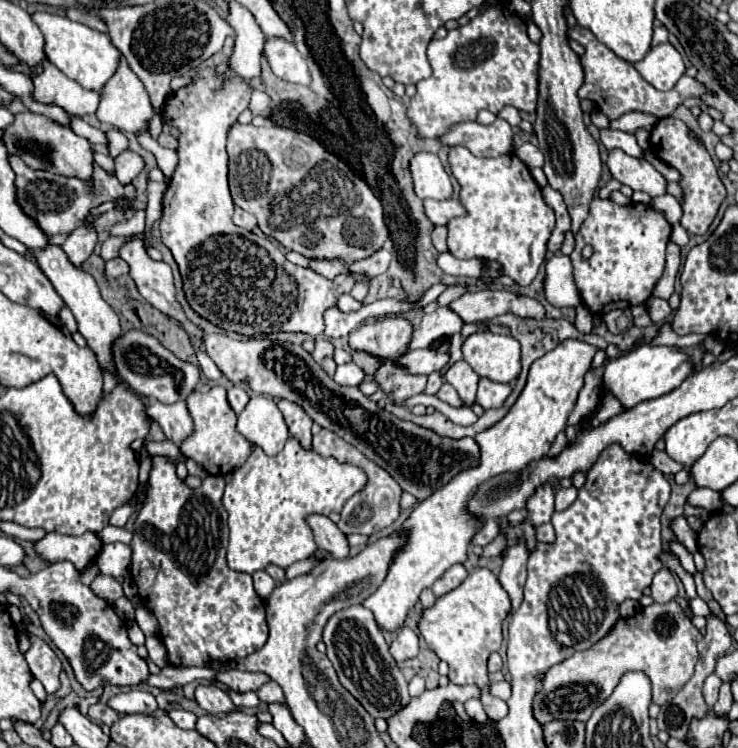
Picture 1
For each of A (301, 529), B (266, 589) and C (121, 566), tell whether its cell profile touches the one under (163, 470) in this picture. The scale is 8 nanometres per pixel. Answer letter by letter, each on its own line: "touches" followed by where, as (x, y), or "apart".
A: touches (228, 535)
B: touches (254, 589)
C: touches (130, 559)

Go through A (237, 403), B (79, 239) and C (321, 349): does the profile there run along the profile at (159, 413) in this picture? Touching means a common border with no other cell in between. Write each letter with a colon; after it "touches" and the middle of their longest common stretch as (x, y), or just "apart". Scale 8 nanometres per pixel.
A: apart
B: apart
C: apart

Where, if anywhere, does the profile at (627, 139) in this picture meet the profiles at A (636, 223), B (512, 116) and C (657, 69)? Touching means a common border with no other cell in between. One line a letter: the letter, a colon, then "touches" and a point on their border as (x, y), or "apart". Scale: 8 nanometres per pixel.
A: apart
B: apart
C: apart

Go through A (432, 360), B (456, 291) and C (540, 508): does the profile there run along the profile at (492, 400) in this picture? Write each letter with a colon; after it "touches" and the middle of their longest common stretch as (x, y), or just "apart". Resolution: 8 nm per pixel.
A: apart
B: apart
C: apart

